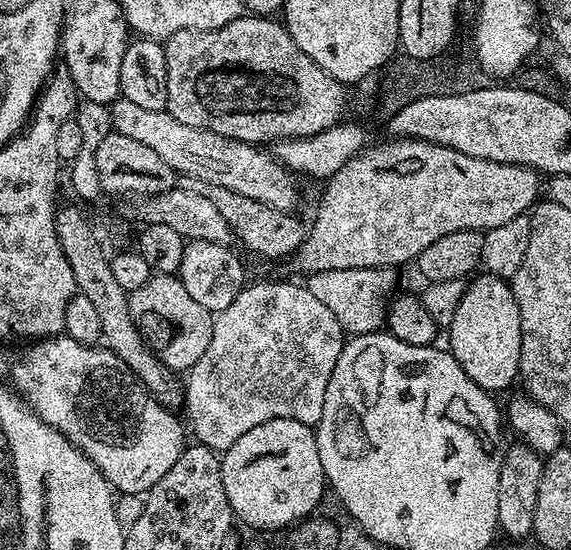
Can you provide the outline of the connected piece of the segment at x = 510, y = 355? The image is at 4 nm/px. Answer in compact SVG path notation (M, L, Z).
M489 273L481 274L475 274L467 282L466 292L460 297L460 305L456 305L456 313L448 324L448 350L456 357L460 369L464 369L464 373L468 373L476 385L485 391L499 393L519 378L522 340L520 309L516 305L514 288L507 280L498 279Z

